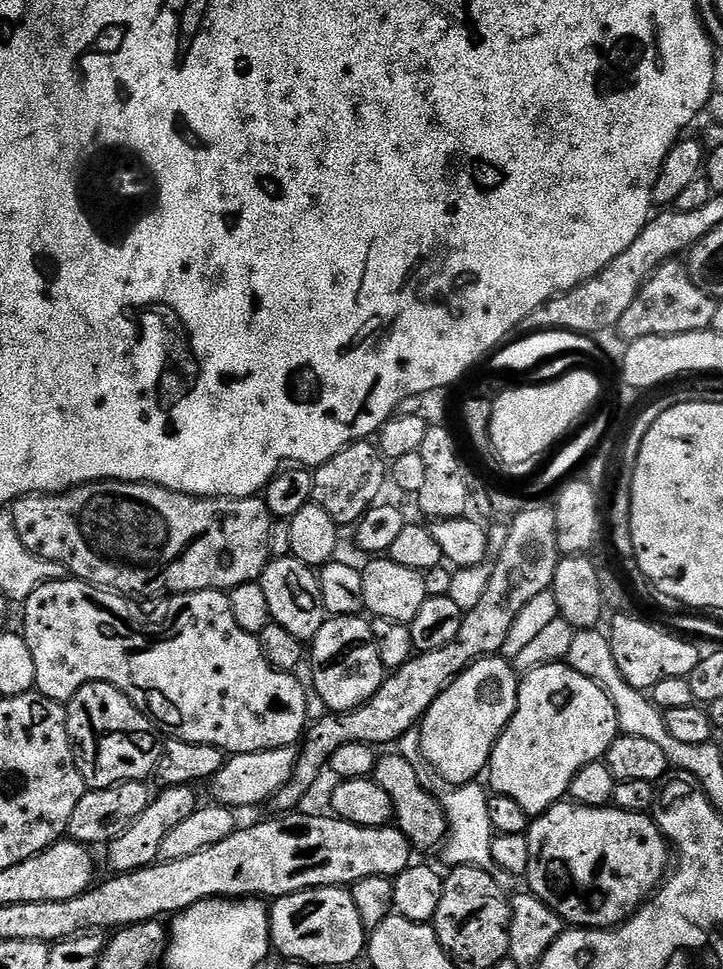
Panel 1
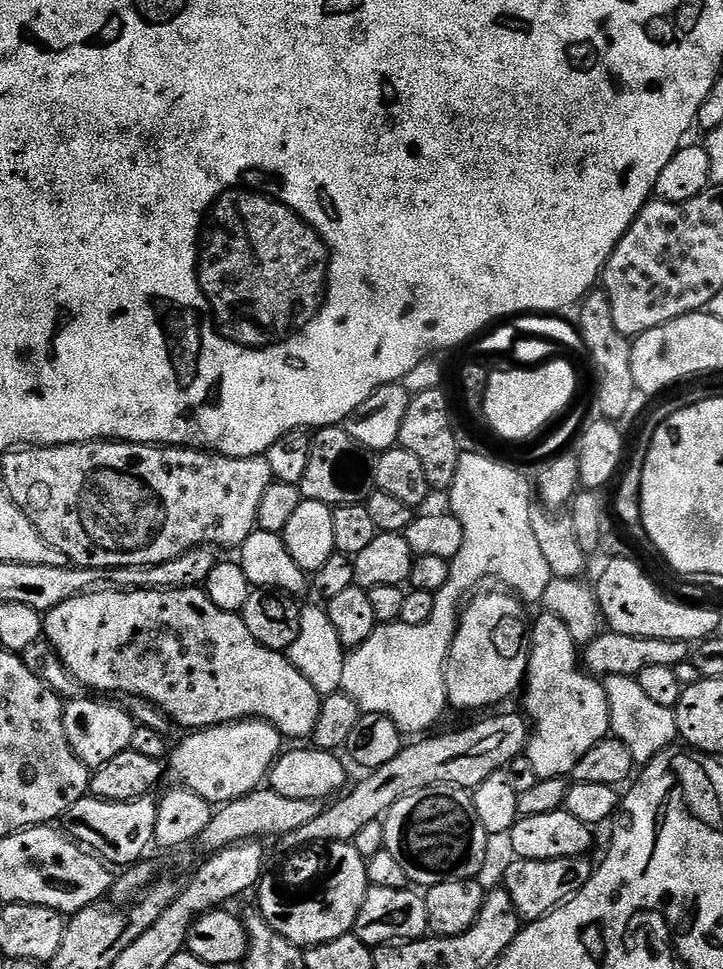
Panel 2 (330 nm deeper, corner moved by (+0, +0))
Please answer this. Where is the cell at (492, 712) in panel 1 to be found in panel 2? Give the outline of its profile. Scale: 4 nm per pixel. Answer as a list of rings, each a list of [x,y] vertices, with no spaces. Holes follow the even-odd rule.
[[[504,590],[499,591],[481,591],[476,594],[481,596],[473,595],[463,609],[460,625],[456,627],[456,637],[448,652],[448,667],[444,678],[448,687],[448,703],[453,709],[488,708],[491,704],[500,704],[515,688],[517,691],[523,685],[528,675],[530,616],[528,620],[524,613],[525,605],[515,595]]]

